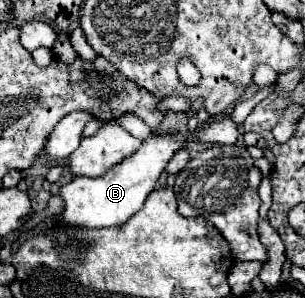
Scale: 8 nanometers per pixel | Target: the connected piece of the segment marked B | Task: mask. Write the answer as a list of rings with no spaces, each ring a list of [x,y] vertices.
[[[151,135],[143,141],[137,153],[117,163],[113,169],[105,171],[101,177],[71,179],[69,183],[61,185],[61,197],[65,199],[65,209],[57,221],[63,221],[65,225],[95,227],[95,229],[123,225],[131,215],[135,215],[143,207],[147,195],[155,189],[155,183],[159,175],[163,173],[165,165],[169,163],[169,159],[177,151],[185,149],[185,145],[187,145],[187,139],[183,135]]]

